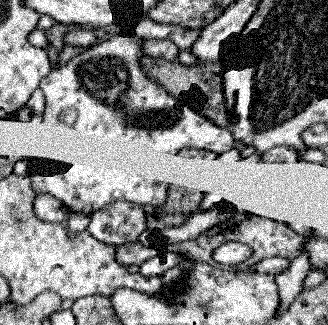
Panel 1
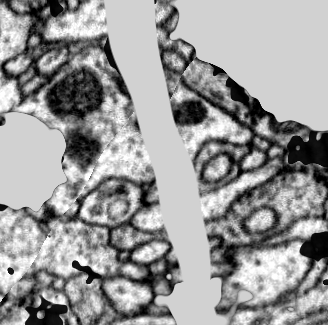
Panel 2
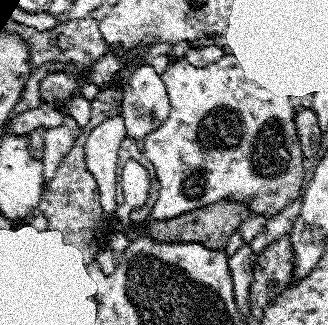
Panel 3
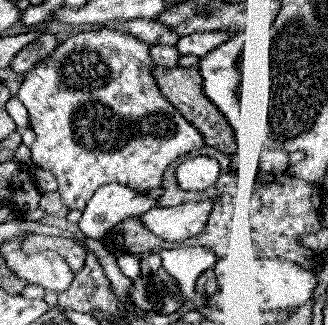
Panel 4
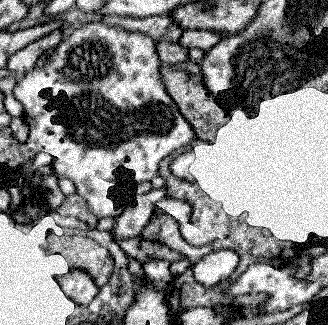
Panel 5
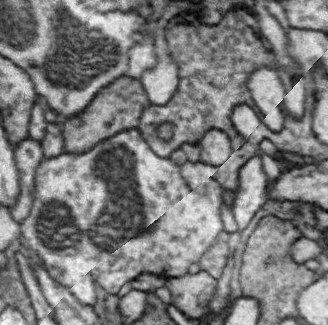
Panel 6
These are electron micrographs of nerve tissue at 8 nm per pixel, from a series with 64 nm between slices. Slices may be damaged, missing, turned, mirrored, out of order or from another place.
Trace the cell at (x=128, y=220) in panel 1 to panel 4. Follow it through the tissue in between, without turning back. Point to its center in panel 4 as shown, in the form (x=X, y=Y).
(x=109, y=205)

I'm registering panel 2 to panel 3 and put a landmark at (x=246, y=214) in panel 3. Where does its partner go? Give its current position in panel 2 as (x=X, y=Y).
(x=174, y=73)

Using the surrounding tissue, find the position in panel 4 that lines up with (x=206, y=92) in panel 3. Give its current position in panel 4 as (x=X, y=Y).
(x=74, y=161)

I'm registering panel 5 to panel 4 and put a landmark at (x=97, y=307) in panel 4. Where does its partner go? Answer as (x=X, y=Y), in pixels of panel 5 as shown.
(x=123, y=313)

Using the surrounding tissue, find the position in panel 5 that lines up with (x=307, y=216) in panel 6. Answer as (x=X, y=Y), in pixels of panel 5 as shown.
(x=114, y=302)

